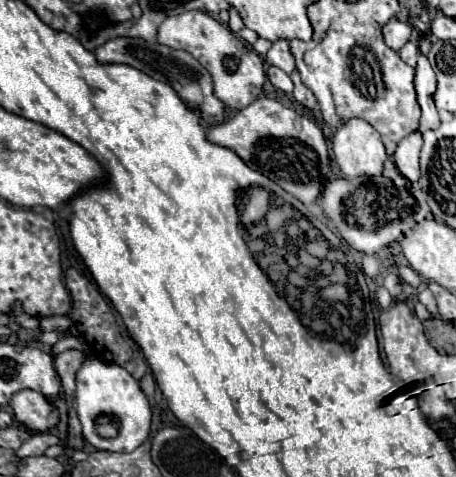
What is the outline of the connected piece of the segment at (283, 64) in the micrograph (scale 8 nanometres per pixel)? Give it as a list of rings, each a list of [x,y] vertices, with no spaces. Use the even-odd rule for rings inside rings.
[[[278,39],[278,41],[272,43],[270,51],[266,53],[266,61],[268,61],[270,65],[280,67],[280,69],[286,71],[286,73],[292,73],[294,67],[296,67],[296,65],[294,65],[294,57],[292,57],[292,53],[290,53],[290,49],[288,49],[288,41],[286,41],[286,39]]]

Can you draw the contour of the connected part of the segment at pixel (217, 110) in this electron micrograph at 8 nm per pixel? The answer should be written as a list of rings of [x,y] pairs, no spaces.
[[[118,37],[114,41],[108,41],[102,47],[94,49],[94,55],[98,59],[98,63],[124,63],[130,67],[136,67],[138,71],[144,71],[146,75],[150,75],[156,81],[162,81],[166,85],[172,87],[180,87],[180,85],[188,85],[188,83],[196,83],[202,89],[204,95],[204,105],[202,111],[208,115],[208,119],[222,119],[222,111],[224,105],[220,99],[216,99],[214,91],[212,91],[212,77],[208,75],[208,71],[204,71],[204,67],[186,51],[170,51],[170,47],[164,47],[160,43],[148,43],[142,39],[128,39],[128,37]]]

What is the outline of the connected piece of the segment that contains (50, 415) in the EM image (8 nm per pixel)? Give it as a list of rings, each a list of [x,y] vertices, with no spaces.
[[[18,391],[10,399],[10,407],[14,417],[32,431],[48,431],[58,423],[58,409],[38,391]]]

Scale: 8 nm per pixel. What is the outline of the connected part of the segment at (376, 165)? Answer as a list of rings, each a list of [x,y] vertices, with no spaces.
[[[364,119],[344,123],[332,141],[334,157],[346,179],[360,175],[380,175],[388,159],[380,133]]]

